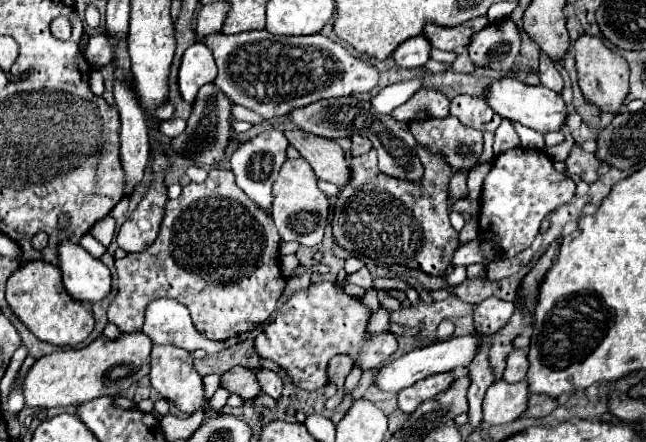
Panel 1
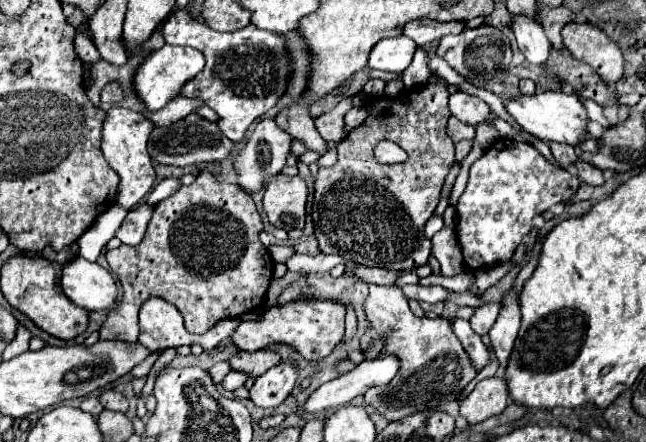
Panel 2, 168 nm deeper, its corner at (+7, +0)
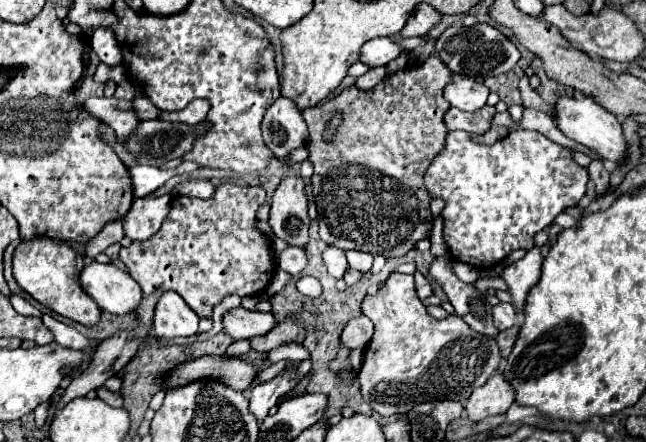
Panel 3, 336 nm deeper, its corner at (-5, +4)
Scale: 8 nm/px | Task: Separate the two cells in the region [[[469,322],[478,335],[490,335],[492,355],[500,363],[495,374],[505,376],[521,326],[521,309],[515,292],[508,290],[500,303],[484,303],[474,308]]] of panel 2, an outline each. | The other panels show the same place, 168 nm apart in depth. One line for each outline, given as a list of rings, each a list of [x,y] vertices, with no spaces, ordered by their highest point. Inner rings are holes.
[[[510,289],[501,300],[501,311],[498,312],[496,323],[493,323],[492,329],[487,333],[493,346],[492,355],[500,363],[496,376],[505,376],[505,368],[508,368],[509,355],[512,354],[520,326],[521,309],[518,297]]]
[[[501,302],[484,303],[474,308],[472,318],[469,322],[473,331],[478,335],[486,335],[496,323],[498,312],[501,311]]]

